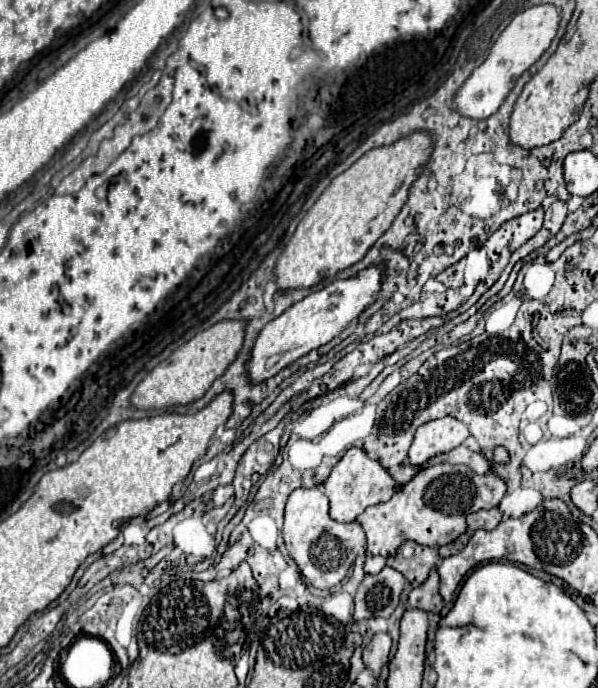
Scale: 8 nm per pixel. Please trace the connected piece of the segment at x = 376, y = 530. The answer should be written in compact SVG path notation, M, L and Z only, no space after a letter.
M440 463L420 469L414 479L396 489L394 497L378 503L356 517L366 533L368 553L390 557L404 541L414 541L428 547L442 547L466 531L466 511L492 509L506 493L506 483L496 475L476 475L466 465Z

